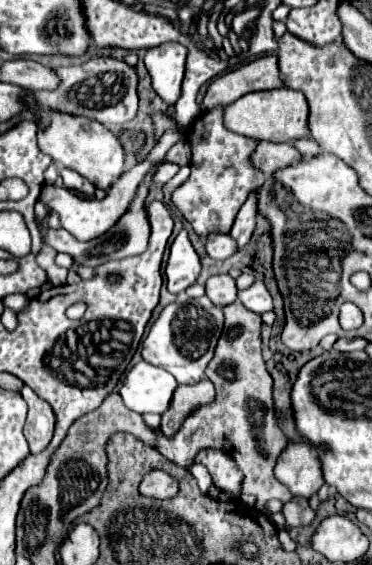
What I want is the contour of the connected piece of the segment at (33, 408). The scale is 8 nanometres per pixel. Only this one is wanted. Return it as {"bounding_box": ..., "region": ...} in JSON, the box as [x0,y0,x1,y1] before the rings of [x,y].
{"bounding_box":[20,386,54,454],"region":[[[22,386],[20,394],[28,404],[28,418],[26,418],[26,426],[24,426],[24,436],[30,444],[30,452],[38,454],[52,440],[54,412],[52,412],[50,404],[46,404],[38,394],[34,394],[32,388]]]}

